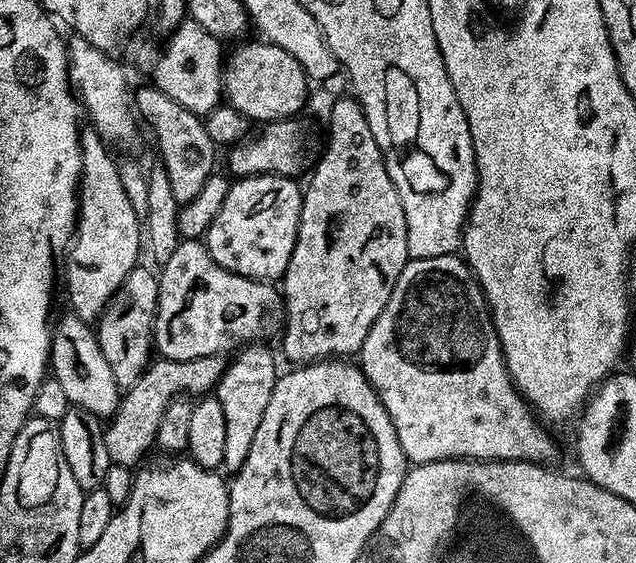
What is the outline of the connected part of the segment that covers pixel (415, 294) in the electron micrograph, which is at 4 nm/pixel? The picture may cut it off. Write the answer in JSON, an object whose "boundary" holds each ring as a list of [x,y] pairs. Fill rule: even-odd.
{"boundary":[[[460,254],[440,255],[426,259],[410,259],[406,263],[403,273],[399,273],[399,281],[379,317],[371,325],[371,333],[363,341],[359,352],[359,365],[369,378],[369,383],[381,396],[393,427],[397,430],[399,443],[410,464],[430,463],[440,459],[468,459],[470,461],[524,461],[526,463],[548,464],[548,459],[557,455],[557,443],[549,436],[550,428],[539,418],[530,402],[517,389],[513,376],[505,364],[505,354],[501,351],[501,341],[493,324],[493,316],[489,314],[489,305],[485,301],[485,292],[473,275],[468,263]]]}

